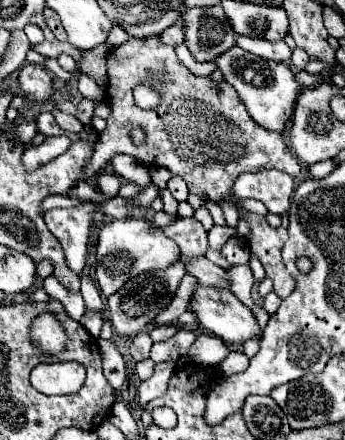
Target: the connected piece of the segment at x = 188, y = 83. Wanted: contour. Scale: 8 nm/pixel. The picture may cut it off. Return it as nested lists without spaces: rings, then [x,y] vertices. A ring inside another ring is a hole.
[[[130,37],[124,45],[108,53],[108,107],[108,125],[94,143],[90,165],[84,167],[86,177],[102,169],[114,155],[128,153],[140,163],[166,167],[172,175],[180,175],[188,183],[190,193],[208,201],[220,201],[226,197],[226,189],[230,189],[238,173],[272,167],[290,175],[300,173],[300,163],[288,151],[282,135],[256,125],[248,117],[234,87],[222,83],[220,91],[216,91],[206,77],[194,77],[176,59],[174,47],[160,43],[158,37]],[[148,75],[164,77],[160,83],[162,103],[156,109],[144,111],[134,103],[132,89],[136,87],[136,81],[148,81]],[[136,125],[146,131],[146,143],[142,147],[136,147],[130,141],[130,129]]]

